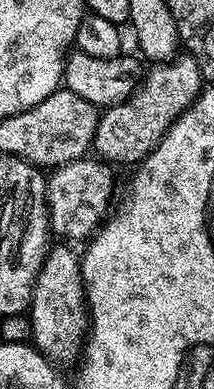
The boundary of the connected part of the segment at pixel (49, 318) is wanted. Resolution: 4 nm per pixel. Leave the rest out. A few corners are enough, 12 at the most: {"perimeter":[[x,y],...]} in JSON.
{"perimeter":[[53,243],[32,288],[30,340],[65,366],[90,317],[80,261]]}

